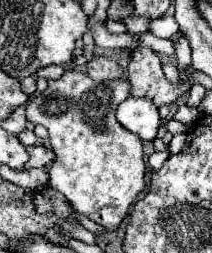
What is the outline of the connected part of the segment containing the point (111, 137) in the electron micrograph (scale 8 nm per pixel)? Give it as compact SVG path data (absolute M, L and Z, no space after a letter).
M66 70L62 78L48 80L48 88L42 94L32 96L32 102L26 106L26 118L32 124L40 124L48 130L50 146L56 154L56 162L48 168L50 176L48 184L58 192L62 192L78 214L94 220L106 230L116 230L122 224L122 220L128 216L132 202L146 188L142 140L124 126L120 126L114 116L118 104L128 96L130 96L130 82L126 82L124 78L94 82L90 76L78 70Z

